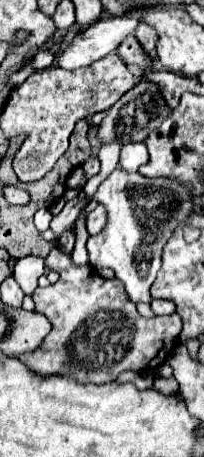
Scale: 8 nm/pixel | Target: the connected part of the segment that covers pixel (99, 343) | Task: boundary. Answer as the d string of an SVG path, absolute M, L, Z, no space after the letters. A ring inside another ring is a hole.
M57 246L45 258L45 266L49 270L57 270L59 280L53 286L37 288L33 300L35 310L49 318L53 330L39 348L19 354L19 360L31 370L41 376L69 374L85 384L105 384L113 382L125 370L139 372L155 368L155 358L157 366L167 360L181 334L181 320L177 312L171 316L143 318L123 292L123 284L119 284L117 278L105 280L89 264L73 264L71 254Z

